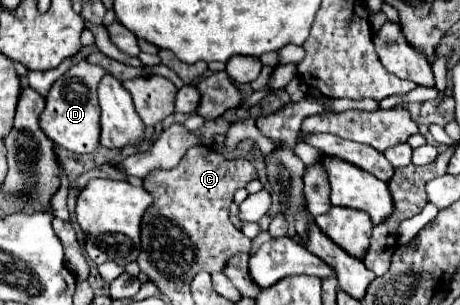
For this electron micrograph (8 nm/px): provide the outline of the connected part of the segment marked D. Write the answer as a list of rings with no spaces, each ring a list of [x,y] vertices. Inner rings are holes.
[[[82,60],[54,82],[54,86],[46,98],[46,108],[40,118],[40,126],[42,126],[44,134],[56,146],[66,148],[76,154],[92,154],[98,148],[100,106],[98,106],[96,88],[104,76],[106,76],[104,68]]]

